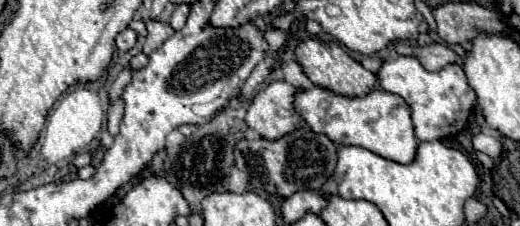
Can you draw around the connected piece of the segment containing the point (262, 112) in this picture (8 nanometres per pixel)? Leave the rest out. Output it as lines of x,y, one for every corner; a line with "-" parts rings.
272,82
256,94
244,122
266,140
278,140
302,126
300,116
292,108
296,88
286,82

